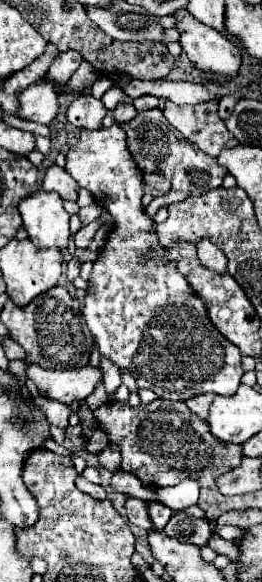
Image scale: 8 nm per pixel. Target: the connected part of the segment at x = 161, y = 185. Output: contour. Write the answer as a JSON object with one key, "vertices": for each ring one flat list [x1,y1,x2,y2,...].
{"vertices":[[146,173,144,175,144,181,152,187,152,189,156,189,158,193,168,193,170,191,170,181,166,181,166,177,160,177,158,173,154,175,154,173]]}

